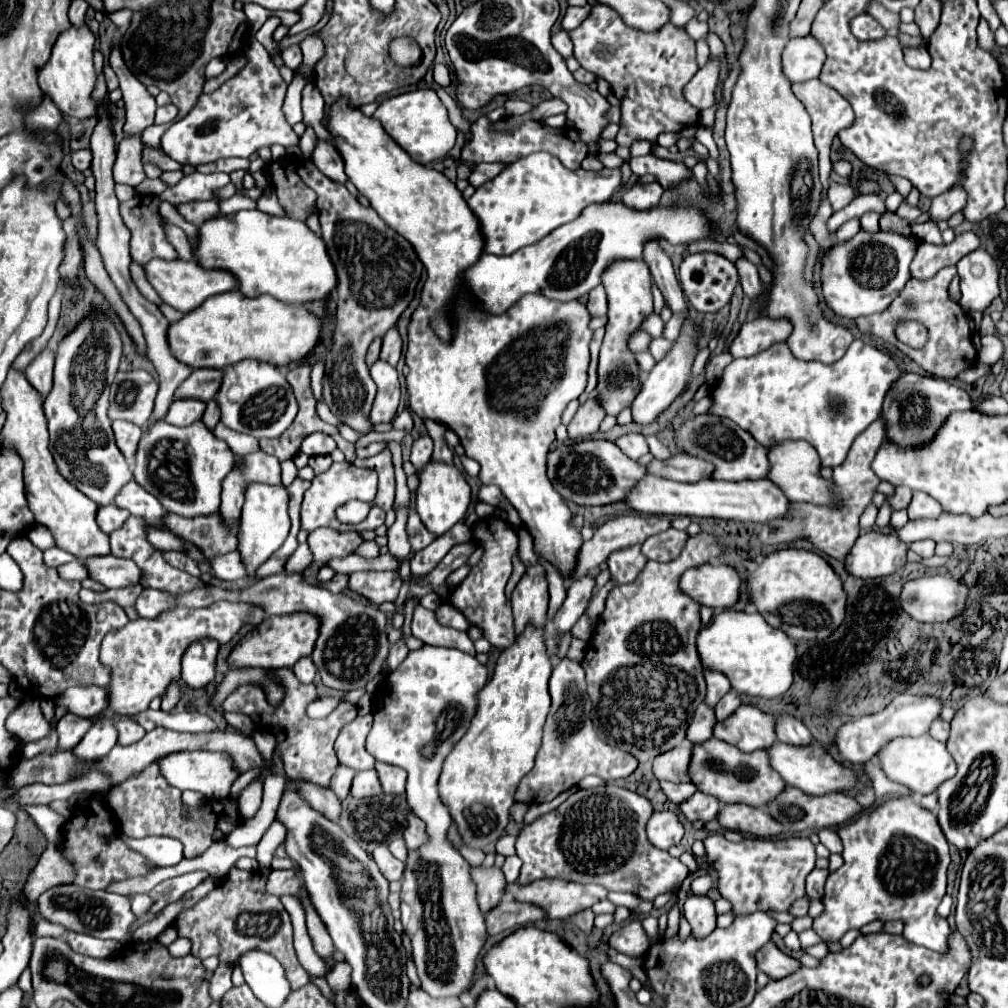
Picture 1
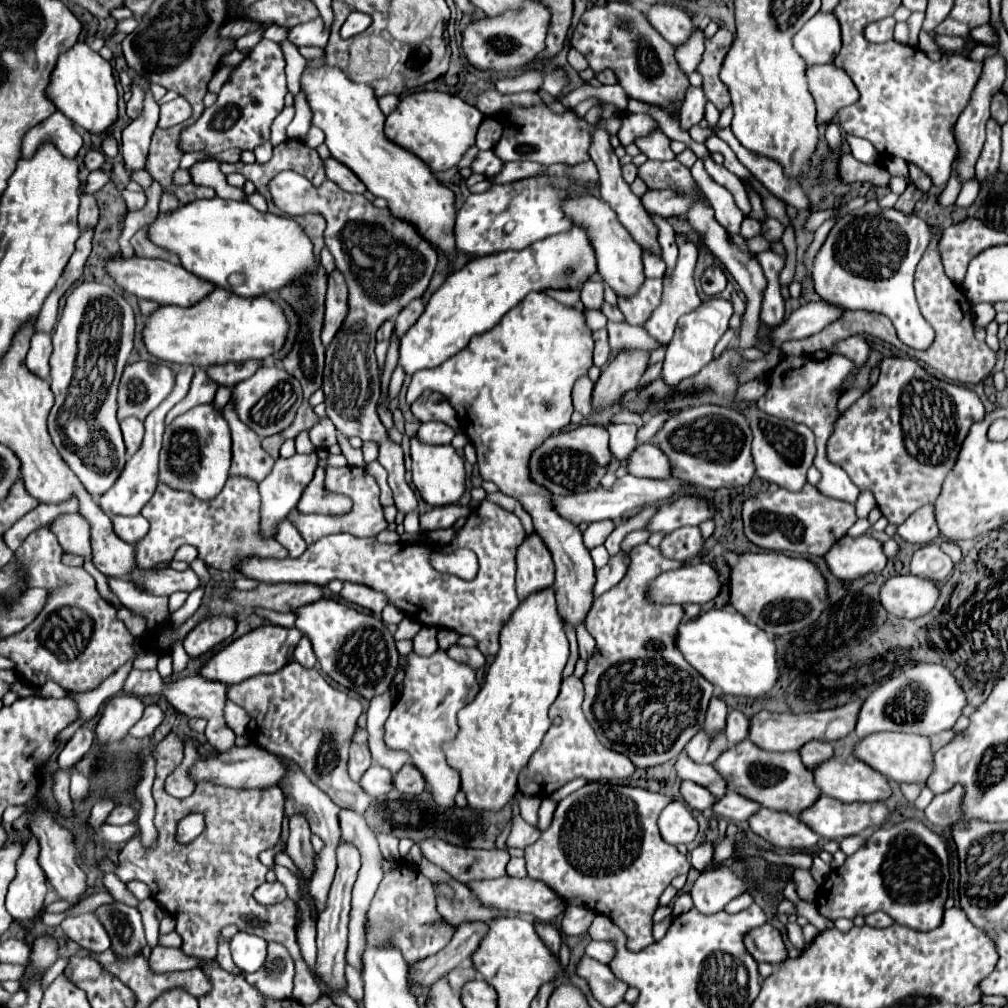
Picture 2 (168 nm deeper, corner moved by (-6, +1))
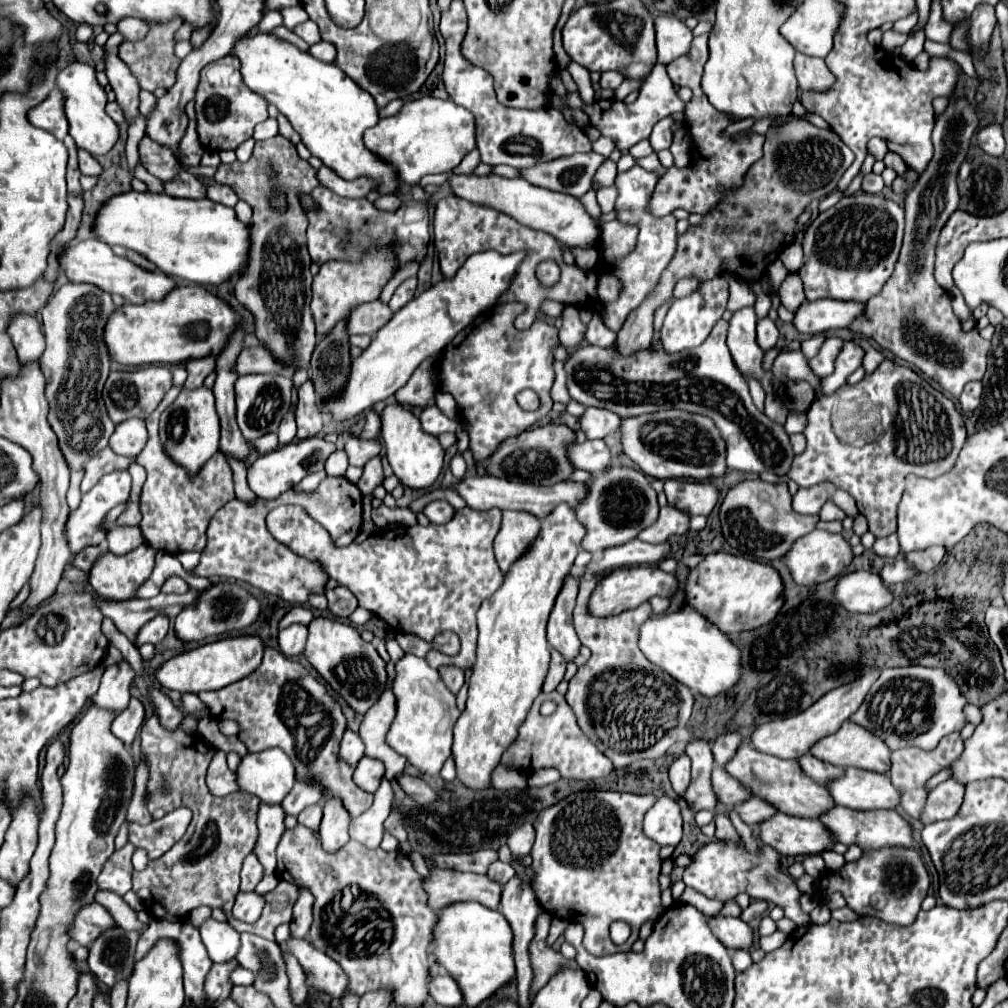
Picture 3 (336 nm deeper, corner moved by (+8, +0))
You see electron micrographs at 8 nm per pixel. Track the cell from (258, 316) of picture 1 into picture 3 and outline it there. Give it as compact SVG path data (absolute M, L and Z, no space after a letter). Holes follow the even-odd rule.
M185 285L173 289L173 293L165 295L161 301L145 301L141 305L125 303L117 307L109 315L103 341L109 359L121 365L185 363L207 355L217 357L235 325L239 325L239 317L225 301L211 295L201 285Z

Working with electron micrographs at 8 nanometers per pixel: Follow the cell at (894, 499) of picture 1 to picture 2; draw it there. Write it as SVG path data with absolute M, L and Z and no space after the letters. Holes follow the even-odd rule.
M885 358L877 384L835 424L827 454L845 468L859 490L869 488L875 494L879 510L891 524L903 524L923 504L937 500L969 426L983 416L985 408L973 390L937 380L913 358ZM865 448L873 452L865 454Z

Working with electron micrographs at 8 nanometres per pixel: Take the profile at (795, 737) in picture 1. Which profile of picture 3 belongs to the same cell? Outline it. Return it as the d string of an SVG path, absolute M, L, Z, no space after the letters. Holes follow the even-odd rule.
M809 753L799 757L799 765L813 781L817 781L821 785L827 785L829 781L833 781L833 779L843 775L841 767L833 767L833 765L823 763L823 761L817 761L817 757L809 757Z

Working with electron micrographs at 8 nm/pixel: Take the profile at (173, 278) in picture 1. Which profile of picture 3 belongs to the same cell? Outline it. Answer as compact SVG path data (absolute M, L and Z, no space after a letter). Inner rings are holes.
M83 239L83 241L71 241L63 247L61 257L57 257L59 269L65 273L65 277L73 283L93 283L99 289L107 293L117 293L125 299L125 303L145 303L145 301L159 301L163 299L171 289L175 289L175 281L169 279L163 273L151 273L137 265L133 265L127 259L121 259L113 255L111 247L105 245L99 239Z

